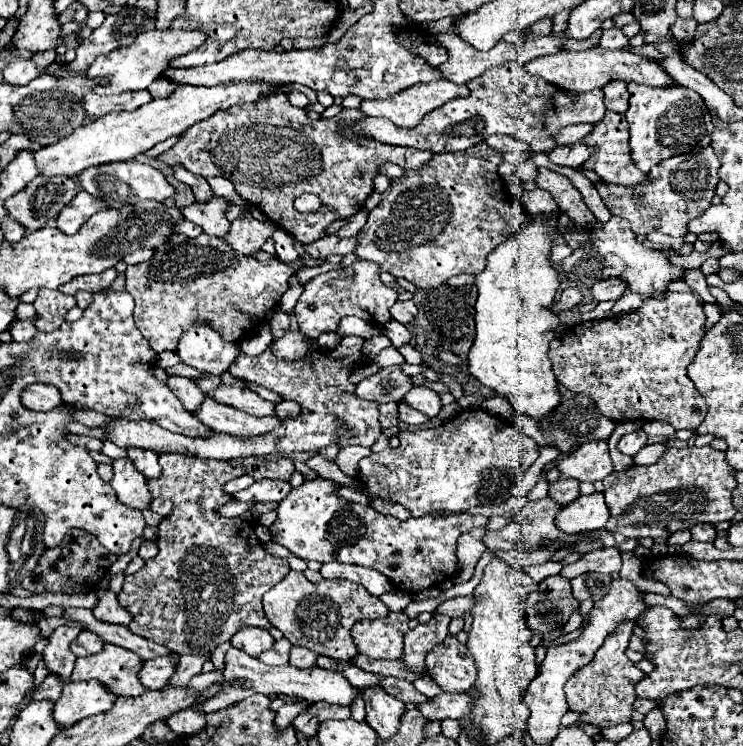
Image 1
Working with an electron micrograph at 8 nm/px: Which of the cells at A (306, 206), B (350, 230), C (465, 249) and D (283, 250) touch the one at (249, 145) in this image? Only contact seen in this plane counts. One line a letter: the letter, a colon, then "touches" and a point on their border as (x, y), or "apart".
A: touches (310, 211)
B: touches (356, 211)
C: touches (422, 166)
D: touches (286, 232)

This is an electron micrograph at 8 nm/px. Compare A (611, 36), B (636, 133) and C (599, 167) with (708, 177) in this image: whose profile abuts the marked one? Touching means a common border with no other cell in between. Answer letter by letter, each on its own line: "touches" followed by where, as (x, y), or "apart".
A: apart
B: touches (677, 155)
C: touches (624, 185)

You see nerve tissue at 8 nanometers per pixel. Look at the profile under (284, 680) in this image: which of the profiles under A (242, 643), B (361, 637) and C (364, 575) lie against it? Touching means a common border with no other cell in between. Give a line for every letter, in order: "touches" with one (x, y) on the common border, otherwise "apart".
A: touches (244, 651)
B: apart
C: apart

